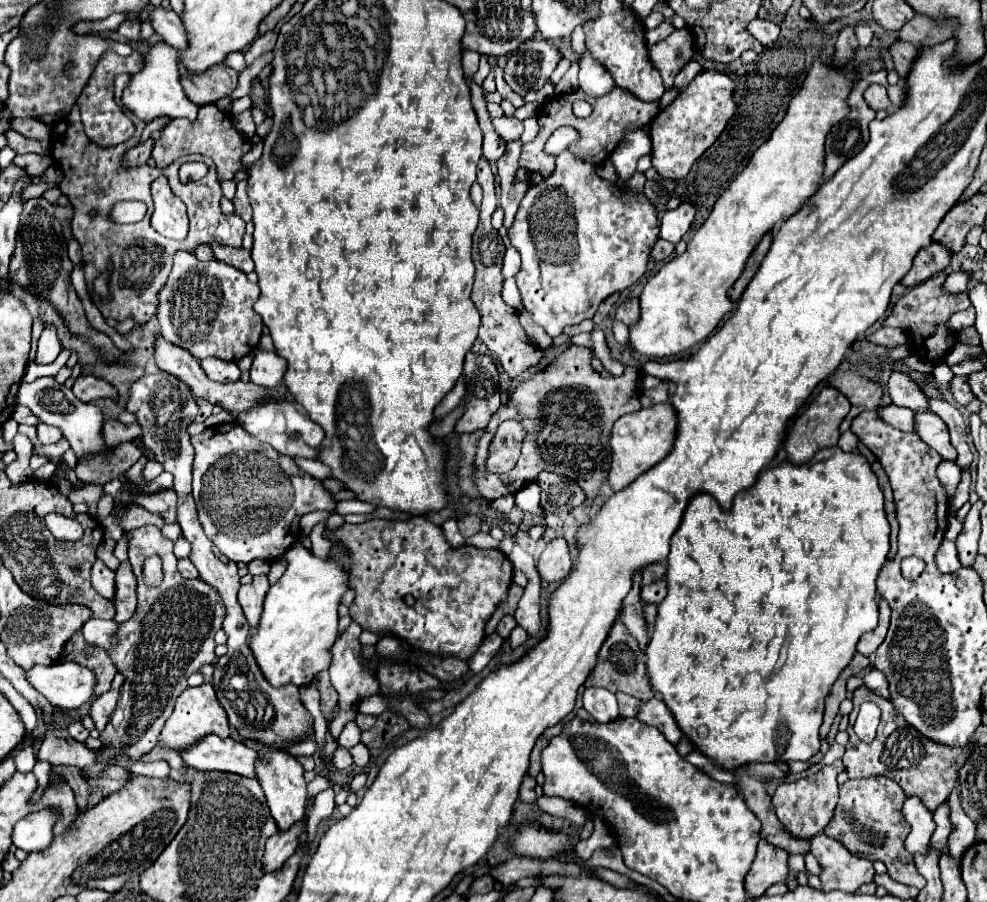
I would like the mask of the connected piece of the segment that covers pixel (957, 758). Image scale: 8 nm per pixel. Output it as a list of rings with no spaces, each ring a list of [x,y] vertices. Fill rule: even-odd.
[[[858,686],[854,690],[852,702],[854,702],[854,710],[850,712],[850,724],[846,728],[846,732],[850,734],[850,742],[846,744],[846,754],[842,758],[848,778],[854,780],[854,778],[868,778],[868,776],[888,776],[902,786],[906,796],[918,796],[926,804],[926,808],[932,812],[942,802],[946,802],[948,794],[956,788],[956,776],[958,776],[960,768],[964,766],[964,760],[968,760],[970,748],[968,746],[966,748],[948,748],[948,746],[940,746],[940,744],[924,738],[920,732],[916,732],[916,728],[906,724],[906,720],[894,710],[890,700],[876,696],[866,686]],[[862,702],[874,702],[882,710],[878,734],[872,744],[864,744],[852,730],[852,724],[856,720],[856,714],[858,714],[858,708]]]

